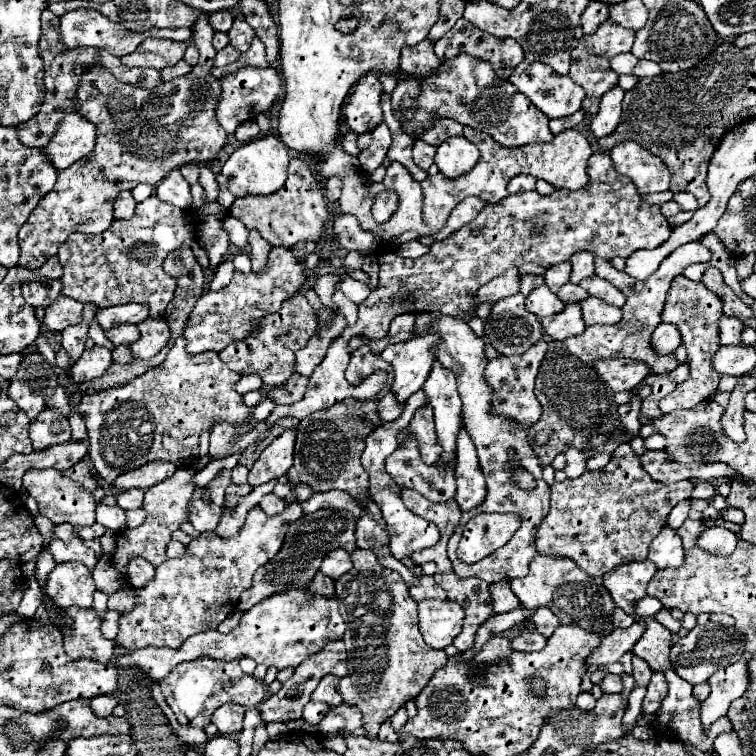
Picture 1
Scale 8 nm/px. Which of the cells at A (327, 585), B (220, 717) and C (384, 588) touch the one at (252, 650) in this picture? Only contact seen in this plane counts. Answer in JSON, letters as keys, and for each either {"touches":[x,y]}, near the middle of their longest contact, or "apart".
{"A":{"touches":[319,594]},"B":"apart","C":{"touches":[341,616]}}

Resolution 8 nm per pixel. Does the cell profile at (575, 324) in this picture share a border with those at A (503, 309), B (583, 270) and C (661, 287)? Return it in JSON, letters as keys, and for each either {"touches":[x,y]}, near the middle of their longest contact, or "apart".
{"A":{"touches":[541,324]},"B":"apart","C":{"touches":[576,334]}}

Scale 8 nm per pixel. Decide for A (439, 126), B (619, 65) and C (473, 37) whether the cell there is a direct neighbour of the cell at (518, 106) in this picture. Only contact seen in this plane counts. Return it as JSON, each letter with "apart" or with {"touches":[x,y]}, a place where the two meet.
{"A":{"touches":[442,118]},"B":"apart","C":{"touches":[481,60]}}

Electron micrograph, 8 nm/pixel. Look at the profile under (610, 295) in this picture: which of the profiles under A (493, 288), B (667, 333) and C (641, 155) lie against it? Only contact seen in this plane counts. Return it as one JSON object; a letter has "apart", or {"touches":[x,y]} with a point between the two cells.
{"A":"apart","B":"apart","C":"apart"}

